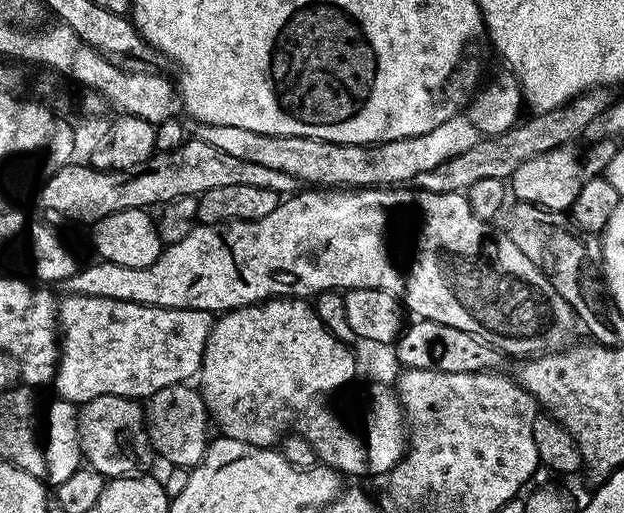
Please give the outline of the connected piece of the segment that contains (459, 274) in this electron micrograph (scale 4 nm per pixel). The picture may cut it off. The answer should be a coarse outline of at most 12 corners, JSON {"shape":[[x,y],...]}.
{"shape":[[306,188],[65,293],[225,312],[325,290],[525,360],[574,309],[465,193]]}

